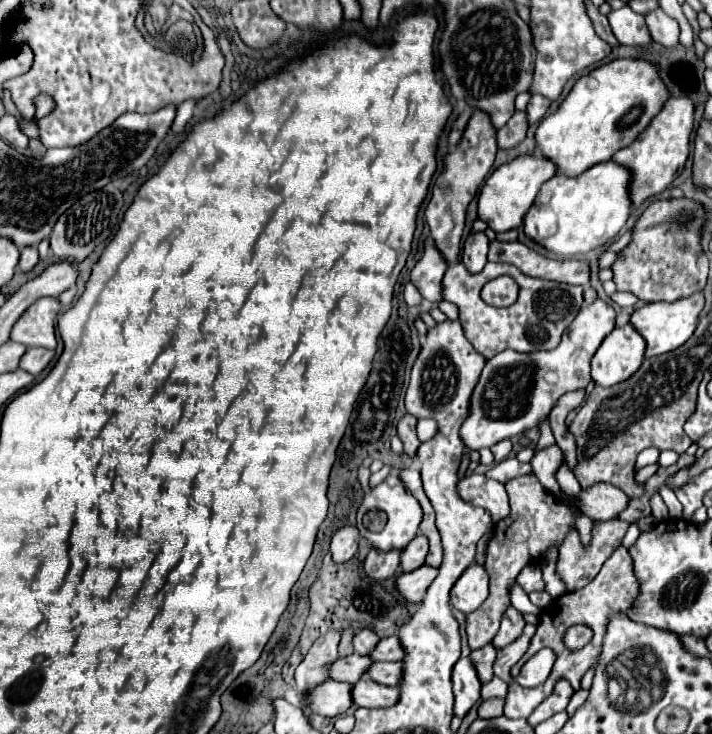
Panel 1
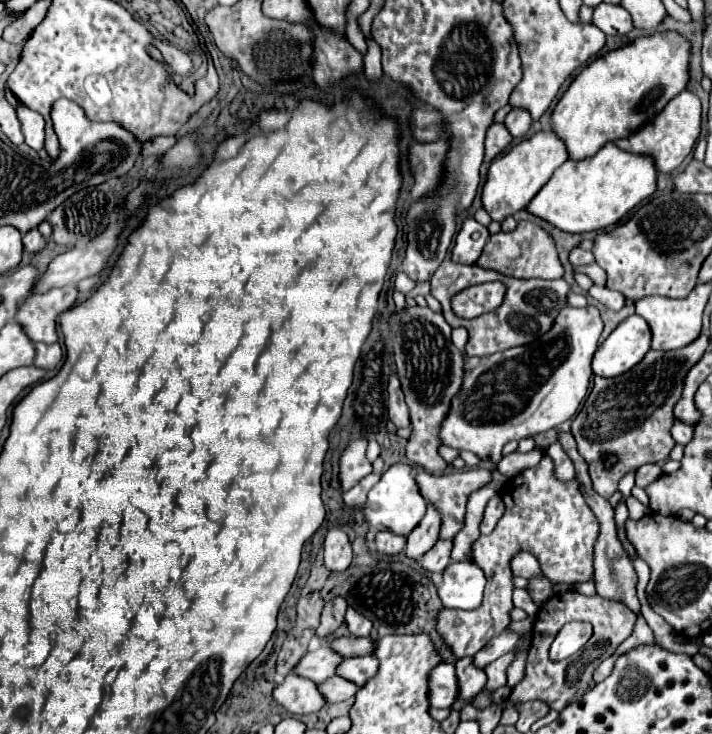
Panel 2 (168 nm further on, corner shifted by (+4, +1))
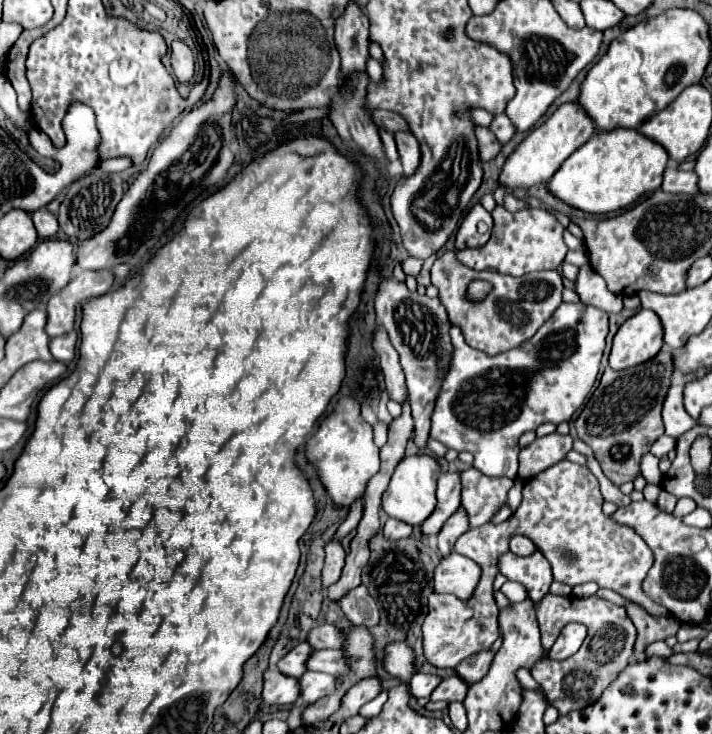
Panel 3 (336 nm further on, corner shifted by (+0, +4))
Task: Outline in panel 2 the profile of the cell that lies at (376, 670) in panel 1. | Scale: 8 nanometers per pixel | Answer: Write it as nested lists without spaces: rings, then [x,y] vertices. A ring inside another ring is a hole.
[[[373,655],[351,657],[339,665],[337,675],[345,677],[345,679],[349,679],[361,687],[361,685],[365,685],[365,681],[369,681],[369,677],[373,677],[377,673],[377,669],[379,669],[379,661]]]

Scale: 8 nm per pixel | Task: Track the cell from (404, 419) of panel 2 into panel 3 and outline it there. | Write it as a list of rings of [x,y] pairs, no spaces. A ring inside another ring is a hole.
[[[377,326],[377,330],[373,332],[373,350],[379,358],[379,364],[381,364],[381,370],[385,376],[385,386],[391,394],[391,400],[403,404],[405,390],[407,390],[405,374],[399,364],[399,354],[393,348],[393,344],[389,342],[389,334],[385,332],[383,326]]]

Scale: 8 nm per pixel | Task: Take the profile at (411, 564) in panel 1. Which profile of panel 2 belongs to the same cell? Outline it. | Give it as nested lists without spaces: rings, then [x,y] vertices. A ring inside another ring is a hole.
[[[427,505],[427,513],[421,519],[421,523],[407,535],[407,545],[405,545],[405,555],[409,559],[419,559],[423,557],[431,545],[437,541],[437,533],[441,527],[439,511]]]

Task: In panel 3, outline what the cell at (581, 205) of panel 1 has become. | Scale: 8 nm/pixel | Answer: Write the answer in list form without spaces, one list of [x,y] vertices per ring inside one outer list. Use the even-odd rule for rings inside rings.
[[[613,128],[597,132],[585,146],[581,146],[581,150],[577,150],[577,154],[571,154],[547,186],[557,198],[583,212],[609,214],[629,206],[641,194],[657,190],[667,160],[669,156],[665,148],[651,138],[641,136],[639,130]]]

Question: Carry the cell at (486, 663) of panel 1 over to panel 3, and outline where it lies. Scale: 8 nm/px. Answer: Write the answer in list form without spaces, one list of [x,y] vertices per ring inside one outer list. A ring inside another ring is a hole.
[[[453,674],[451,678],[445,678],[441,682],[441,686],[437,686],[437,690],[433,690],[429,700],[433,700],[433,702],[435,700],[443,700],[443,702],[459,700],[459,702],[463,702],[465,694],[467,694],[467,684],[457,674]]]

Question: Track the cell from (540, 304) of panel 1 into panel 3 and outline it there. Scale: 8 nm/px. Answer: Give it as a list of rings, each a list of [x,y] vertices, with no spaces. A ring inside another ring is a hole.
[[[445,252],[439,256],[431,268],[431,284],[439,288],[439,300],[447,310],[449,322],[463,330],[467,344],[489,356],[507,352],[527,338],[531,338],[539,326],[549,320],[549,316],[559,308],[561,300],[561,274],[557,270],[525,274],[525,278],[513,278],[497,272],[477,272],[463,266],[455,252]],[[471,280],[485,280],[493,288],[481,302],[471,302],[467,298],[467,288]]]

